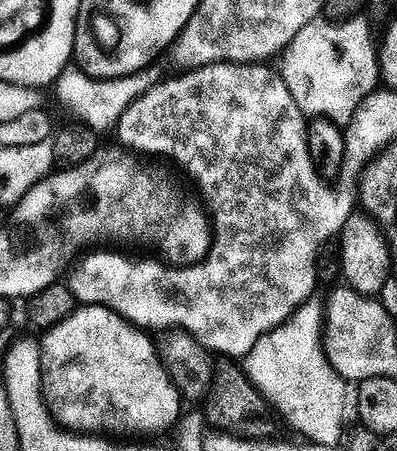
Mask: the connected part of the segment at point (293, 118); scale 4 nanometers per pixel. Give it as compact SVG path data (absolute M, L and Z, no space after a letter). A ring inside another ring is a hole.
M266 63L257 64L214 64L208 68L196 68L186 74L179 74L176 80L171 80L168 84L157 83L144 93L139 100L133 102L125 110L124 116L120 118L117 125L117 132L123 135L122 143L128 149L139 154L156 154L159 150L159 138L179 138L179 156L174 163L178 167L183 167L189 175L195 179L195 184L199 187L198 195L202 203L211 211L211 220L215 223L215 232L211 241L211 249L207 251L207 256L199 264L184 266L181 270L173 270L166 263L155 260L130 260L127 256L118 256L112 250L94 251L87 261L76 267L75 281L70 281L69 287L74 292L84 292L87 296L86 303L91 306L102 306L110 308L118 316L125 320L130 320L132 324L147 330L150 324L155 330L166 330L169 328L182 328L184 332L194 336L200 344L211 354L218 354L223 358L245 358L254 348L256 341L266 335L267 332L274 331L302 304L307 302L314 294L315 290L315 263L319 260L319 247L326 240L333 241L340 235L346 224L347 217L353 212L351 203L356 202L356 184L337 184L337 190L330 188L328 181L324 179L318 168L311 160L309 146L307 145L307 125L308 121L303 115L303 111L297 106L293 94L289 94L289 86L283 81L282 75L275 72Z

